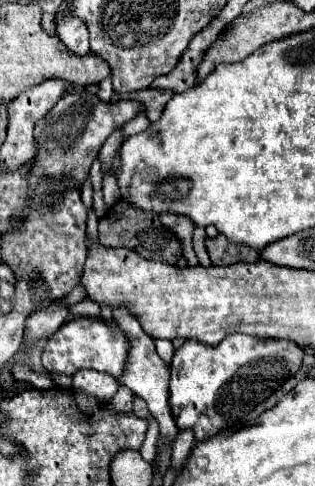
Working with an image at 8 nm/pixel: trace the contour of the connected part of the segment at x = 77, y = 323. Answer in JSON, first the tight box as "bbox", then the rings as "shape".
{"bbox":[43,317,127,377],"shape":[[[73,317],[67,319],[59,331],[47,341],[43,351],[43,367],[49,373],[63,373],[63,375],[75,375],[79,369],[95,369],[109,375],[119,377],[121,369],[125,365],[127,357],[127,337],[121,333],[119,327],[107,325],[101,319],[93,317]]]}

